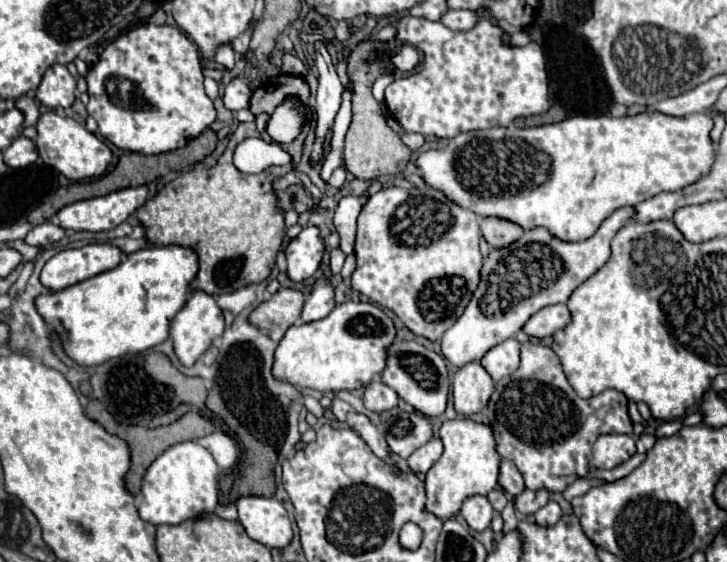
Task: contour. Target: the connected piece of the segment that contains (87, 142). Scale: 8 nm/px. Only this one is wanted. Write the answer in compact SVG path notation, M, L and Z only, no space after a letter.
M55 110L41 114L37 124L37 152L43 162L69 180L85 180L85 178L99 178L107 172L111 164L111 150L105 142L101 142L95 134L91 134L83 124L73 120L71 116L59 116Z

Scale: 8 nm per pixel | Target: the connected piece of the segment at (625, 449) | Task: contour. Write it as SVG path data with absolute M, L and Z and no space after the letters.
M603 434L593 444L593 466L611 470L623 462L627 462L635 454L635 442L631 436L619 434Z

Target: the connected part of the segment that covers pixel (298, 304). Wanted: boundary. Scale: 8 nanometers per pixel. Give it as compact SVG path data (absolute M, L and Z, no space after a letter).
M279 288L269 300L261 302L251 314L249 322L257 328L269 330L269 338L279 342L283 332L299 320L303 308L303 294L291 288Z

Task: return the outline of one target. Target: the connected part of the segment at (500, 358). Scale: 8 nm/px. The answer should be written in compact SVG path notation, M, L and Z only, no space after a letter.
M507 338L505 342L491 348L483 358L481 366L489 372L489 376L497 382L503 376L509 376L519 368L519 342L515 338Z

